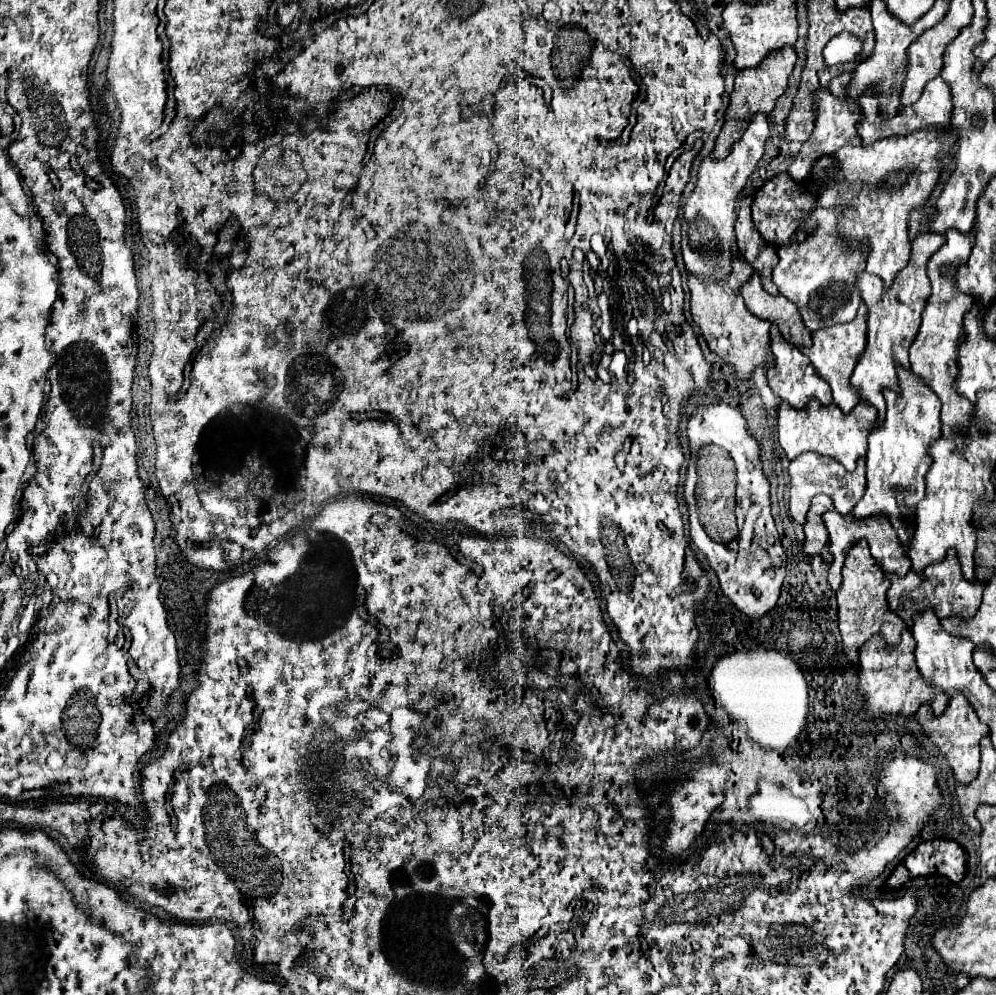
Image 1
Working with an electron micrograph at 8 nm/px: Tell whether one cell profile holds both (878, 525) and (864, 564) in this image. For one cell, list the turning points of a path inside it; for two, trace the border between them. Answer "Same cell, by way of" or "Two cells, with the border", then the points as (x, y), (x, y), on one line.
Two cells, with the border (843, 582), (843, 562), (847, 557), (847, 550), (856, 545), (857, 540), (865, 539), (868, 542), (872, 557), (885, 571)

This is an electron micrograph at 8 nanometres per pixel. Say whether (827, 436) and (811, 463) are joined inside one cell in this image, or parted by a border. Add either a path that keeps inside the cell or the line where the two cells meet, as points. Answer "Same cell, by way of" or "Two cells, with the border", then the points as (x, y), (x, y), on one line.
Two cells, with the border (788, 461), (797, 459), (804, 453), (814, 452), (832, 457), (849, 472), (852, 472), (856, 469), (858, 459), (865, 457)

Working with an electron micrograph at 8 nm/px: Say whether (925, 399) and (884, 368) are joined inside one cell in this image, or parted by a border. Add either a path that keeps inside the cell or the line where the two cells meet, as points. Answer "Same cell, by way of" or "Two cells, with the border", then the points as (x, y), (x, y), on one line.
Two cells, with the border (886, 404), (882, 393), (884, 389), (891, 389), (897, 394), (901, 393), (897, 368), (901, 367), (905, 370), (911, 370)

